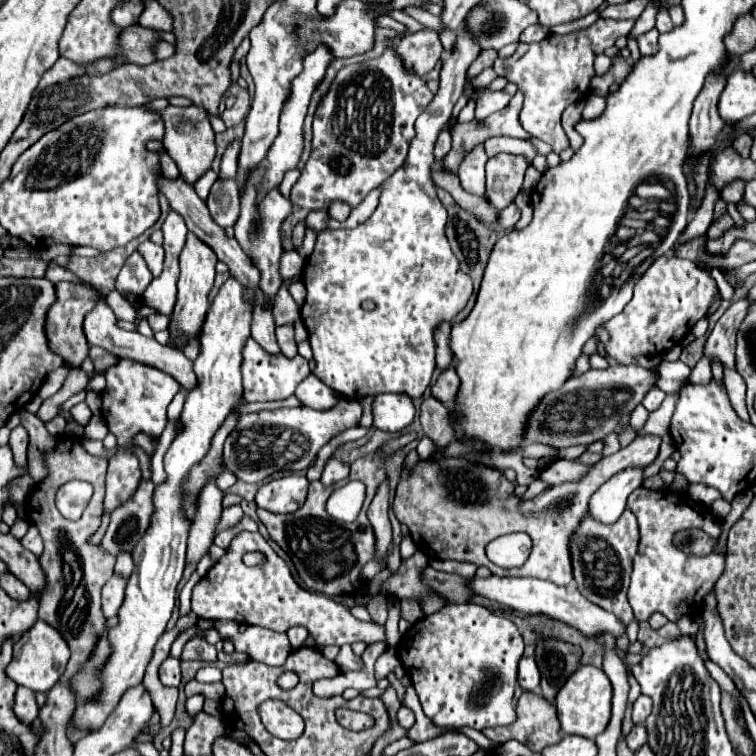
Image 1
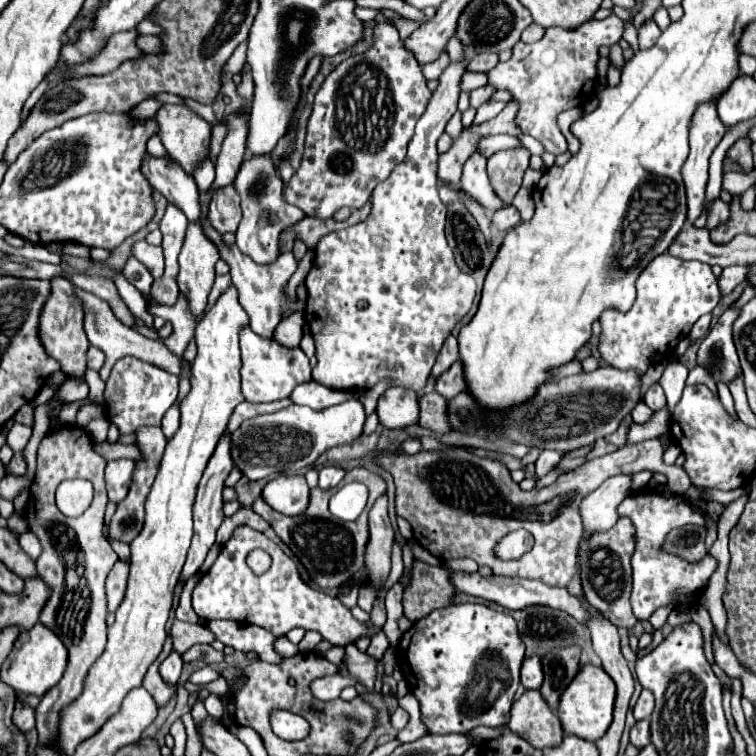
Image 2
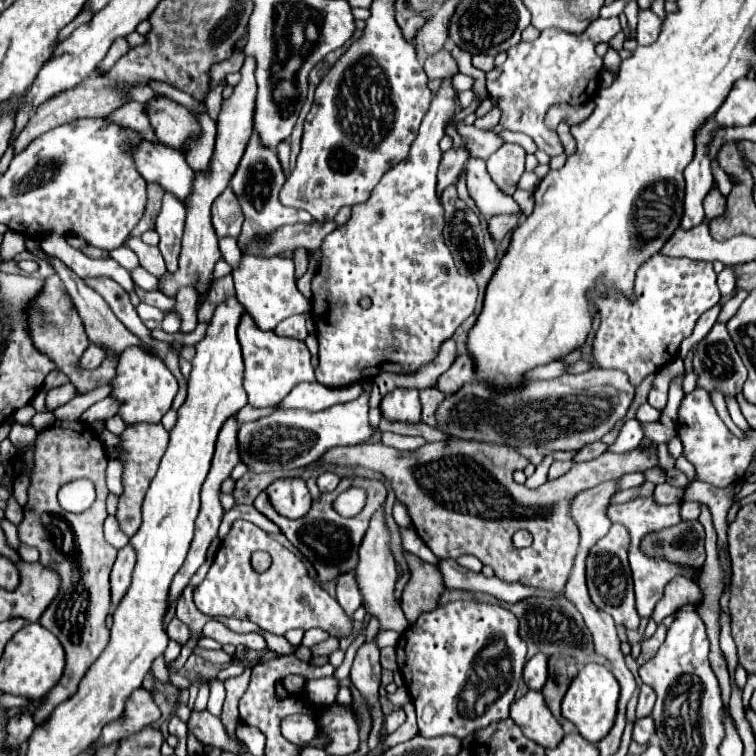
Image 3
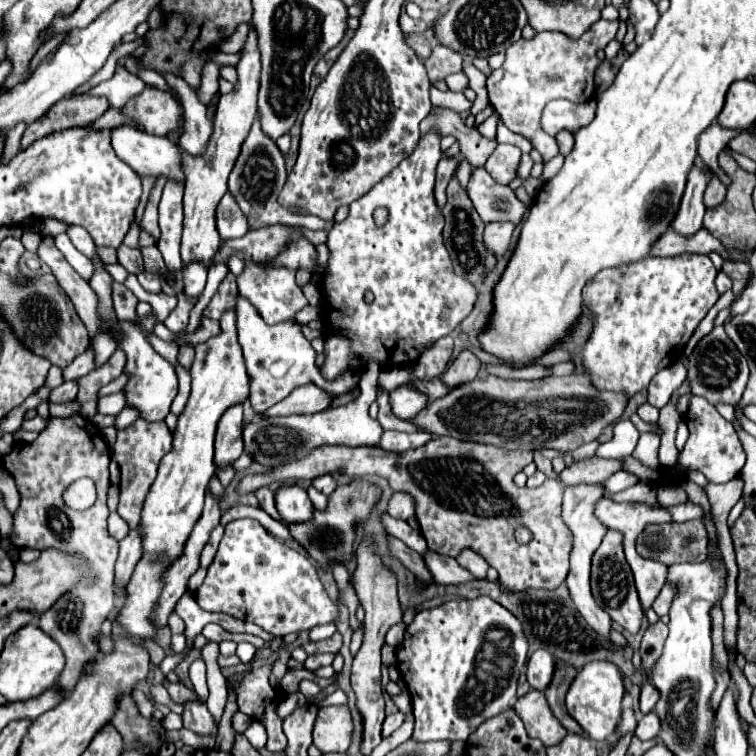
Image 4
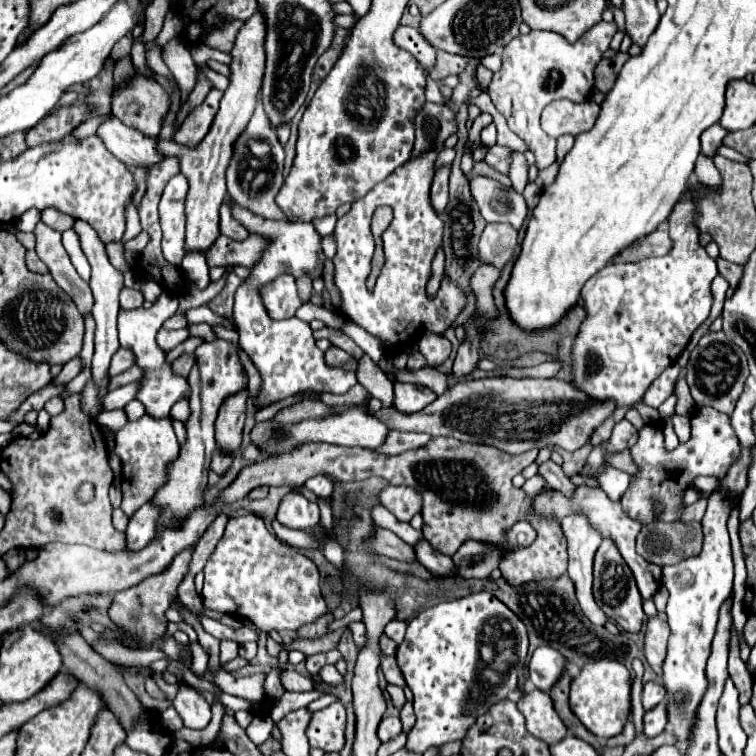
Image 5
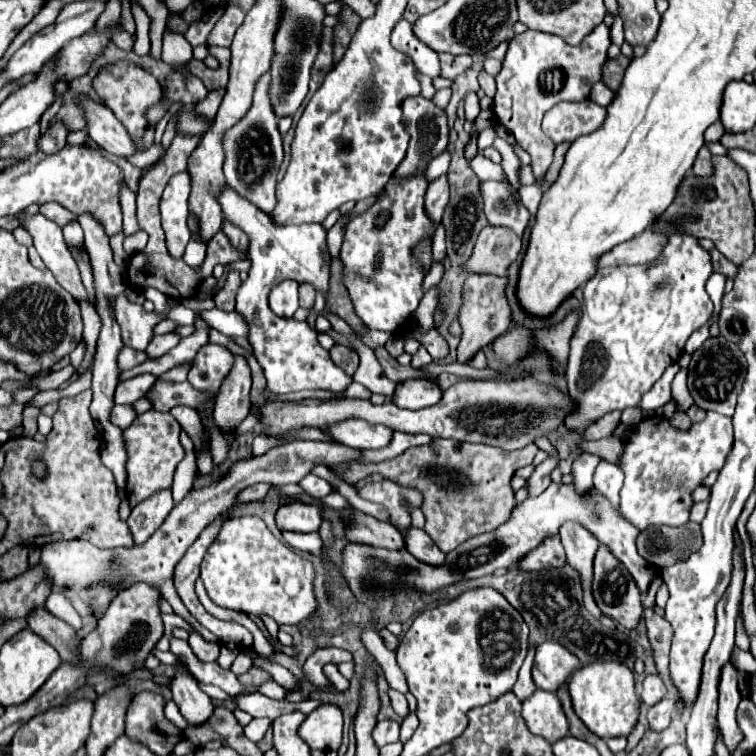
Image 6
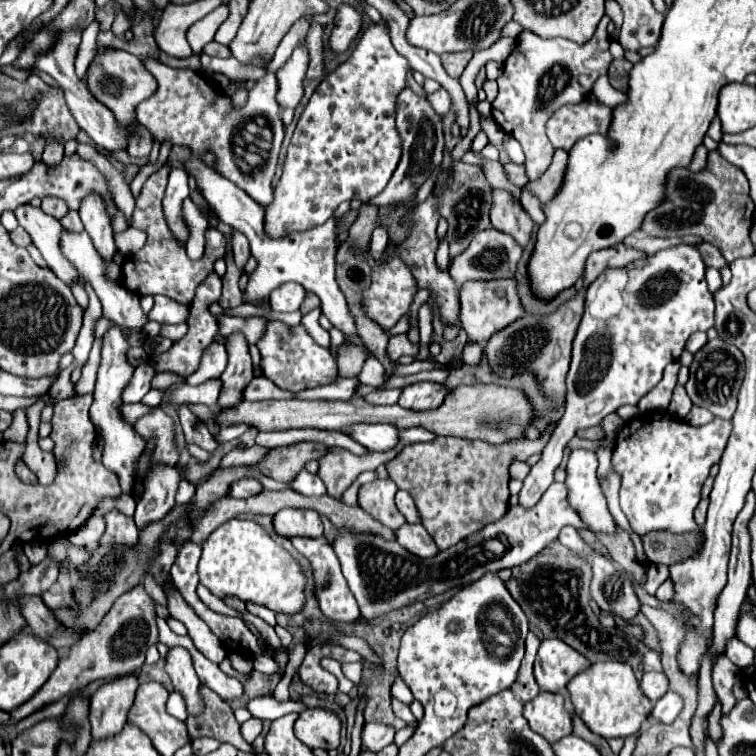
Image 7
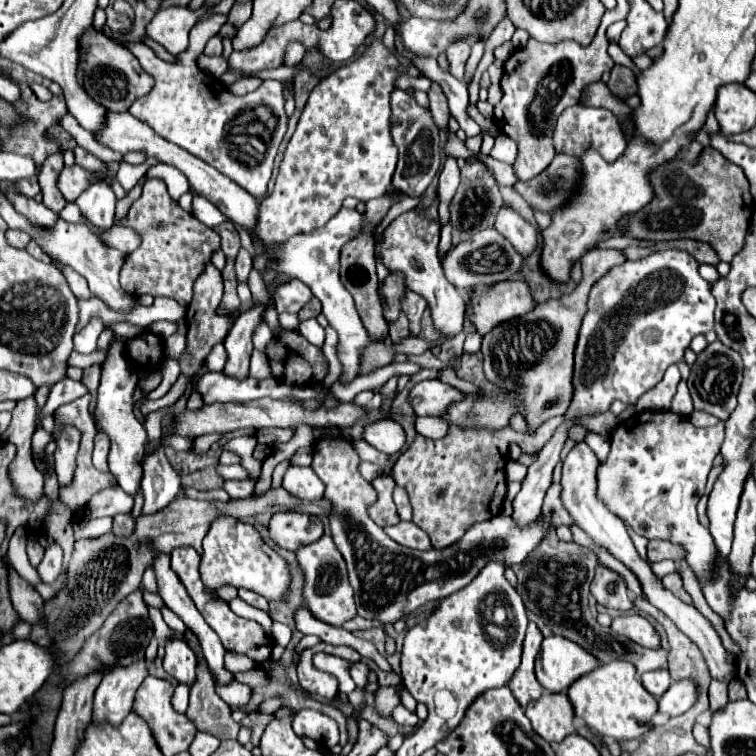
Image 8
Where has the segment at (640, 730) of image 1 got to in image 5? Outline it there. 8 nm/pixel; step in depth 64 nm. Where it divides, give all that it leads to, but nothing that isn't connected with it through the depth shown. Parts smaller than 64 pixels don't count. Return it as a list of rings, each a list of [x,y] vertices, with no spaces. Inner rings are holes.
[[[658,704],[656,708],[648,710],[644,714],[644,736],[646,738],[654,738],[658,736],[666,726],[666,716],[664,716],[664,704]]]

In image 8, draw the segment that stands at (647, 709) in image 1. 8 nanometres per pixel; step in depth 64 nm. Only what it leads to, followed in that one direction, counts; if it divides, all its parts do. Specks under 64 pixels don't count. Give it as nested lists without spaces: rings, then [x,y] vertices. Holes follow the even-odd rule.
[[[654,670],[654,672],[646,672],[642,674],[642,686],[654,696],[660,698],[672,684],[672,678],[668,674],[668,670]]]

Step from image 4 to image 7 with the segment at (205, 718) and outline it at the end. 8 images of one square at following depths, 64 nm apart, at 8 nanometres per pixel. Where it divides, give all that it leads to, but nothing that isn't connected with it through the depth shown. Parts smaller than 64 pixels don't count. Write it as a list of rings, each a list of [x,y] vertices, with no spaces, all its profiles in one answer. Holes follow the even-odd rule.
[[[170,648],[166,656],[166,672],[172,678],[174,692],[182,694],[188,714],[200,716],[204,712],[204,700],[200,696],[200,680],[194,672],[192,658],[184,648]]]

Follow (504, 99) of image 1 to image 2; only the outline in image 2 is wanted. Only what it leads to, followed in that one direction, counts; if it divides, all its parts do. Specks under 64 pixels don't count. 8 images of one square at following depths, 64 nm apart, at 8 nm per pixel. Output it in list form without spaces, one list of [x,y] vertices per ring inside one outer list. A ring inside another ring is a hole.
[[[486,100],[486,102],[478,108],[476,118],[474,118],[474,124],[482,124],[482,122],[486,122],[486,120],[492,120],[496,114],[502,112],[504,106],[506,106],[506,102],[490,102],[490,100]]]

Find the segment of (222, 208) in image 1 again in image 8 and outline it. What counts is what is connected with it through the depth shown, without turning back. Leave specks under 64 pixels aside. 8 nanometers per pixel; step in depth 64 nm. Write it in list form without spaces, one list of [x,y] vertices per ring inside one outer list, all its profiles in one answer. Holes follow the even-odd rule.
[[[240,248],[238,256],[236,256],[236,274],[238,274],[238,280],[246,282],[250,270],[252,270],[252,252],[246,250],[246,248]]]

